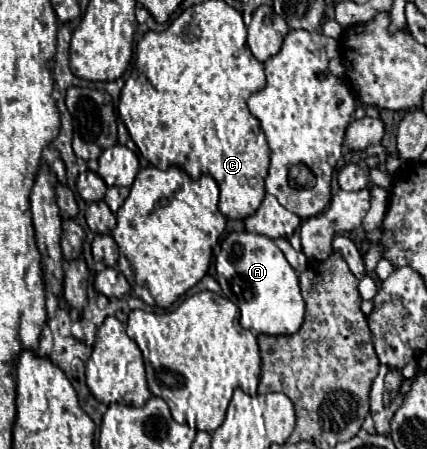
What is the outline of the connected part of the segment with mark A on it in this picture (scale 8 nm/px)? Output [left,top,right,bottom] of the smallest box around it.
[214,231,304,335]

